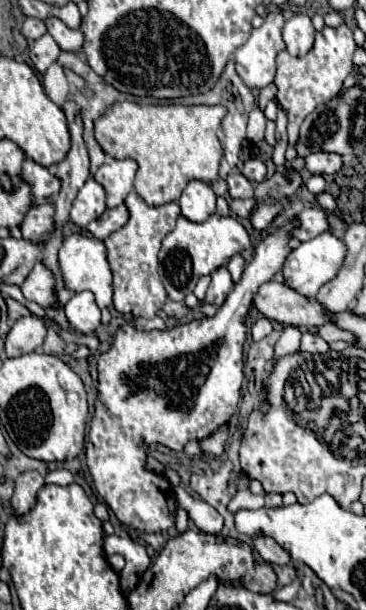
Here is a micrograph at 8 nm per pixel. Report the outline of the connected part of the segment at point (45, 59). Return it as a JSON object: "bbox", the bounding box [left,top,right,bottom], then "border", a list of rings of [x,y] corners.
{"bbox":[30,33,60,73],"border":[[[48,33],[36,39],[34,47],[30,49],[30,59],[40,73],[44,73],[52,63],[56,63],[58,55],[60,55],[60,47]]]}

